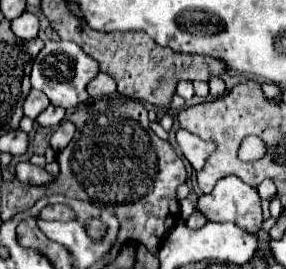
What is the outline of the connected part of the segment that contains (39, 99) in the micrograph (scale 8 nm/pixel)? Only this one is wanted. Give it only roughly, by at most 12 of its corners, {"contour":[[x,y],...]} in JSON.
{"contour":[[31,89],[23,113],[35,119],[47,105],[47,95]]}

